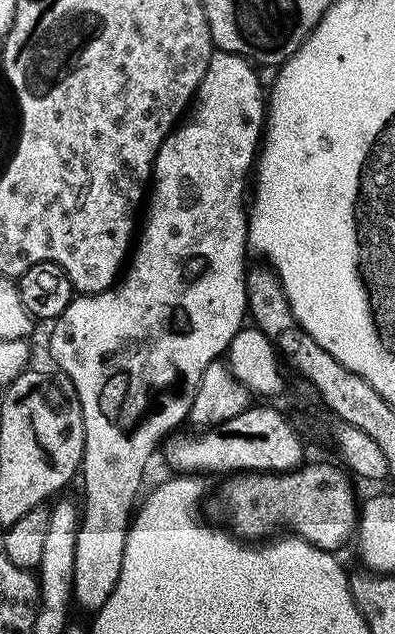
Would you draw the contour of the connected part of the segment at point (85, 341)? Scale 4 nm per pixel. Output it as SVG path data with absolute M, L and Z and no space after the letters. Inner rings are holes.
M216 50L211 56L209 61L209 69L205 69L205 77L201 81L198 91L195 93L193 100L193 110L190 112L191 120L186 123L186 121L180 122L176 126L175 130L171 134L165 137L165 141L161 145L161 149L157 153L155 158L155 170L153 172L153 186L150 188L151 191L151 204L147 207L147 220L142 220L141 230L137 235L137 242L133 247L133 254L130 256L129 262L126 264L125 270L122 272L121 278L116 282L115 286L108 289L108 291L102 291L96 295L79 295L78 297L72 298L71 303L59 314L57 318L50 324L51 327L51 355L55 358L54 366L58 368L62 374L69 377L69 381L75 386L75 392L77 397L81 401L81 409L83 410L83 461L81 464L81 479L83 475L83 499L81 498L81 514L79 517L79 528L77 529L77 557L73 557L73 599L76 604L80 603L88 613L94 613L100 611L105 605L105 601L109 601L109 597L113 593L113 589L117 589L117 581L121 577L121 565L123 564L123 558L125 557L125 545L127 544L127 533L131 525L131 520L133 518L133 512L137 507L137 500L140 498L139 486L143 483L143 474L147 471L147 462L151 459L151 454L156 454L157 448L162 444L163 440L167 438L168 435L172 434L182 423L186 424L188 422L191 406L193 405L193 397L197 393L197 385L201 381L201 373L205 373L205 369L209 369L209 365L216 362L226 352L233 341L233 337L245 326L245 320L248 318L247 314L247 268L249 266L249 260L246 259L246 255L249 255L249 247L247 241L247 220L249 218L248 208L245 206L245 199L243 203L243 190L248 190L249 176L253 171L253 164L257 159L257 152L261 147L261 136L265 130L265 87L259 84L259 75L255 71L256 68L252 66L248 60L244 59L241 55L234 55L228 51Z

